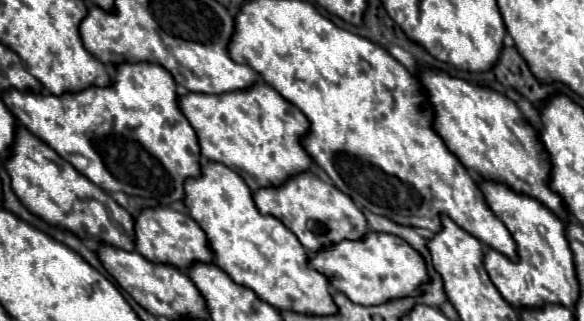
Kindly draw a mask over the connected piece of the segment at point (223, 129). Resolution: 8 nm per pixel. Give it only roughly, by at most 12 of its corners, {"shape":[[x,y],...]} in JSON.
{"shape":[[272,86],[186,94],[202,156],[254,192],[308,172],[308,118]]}

